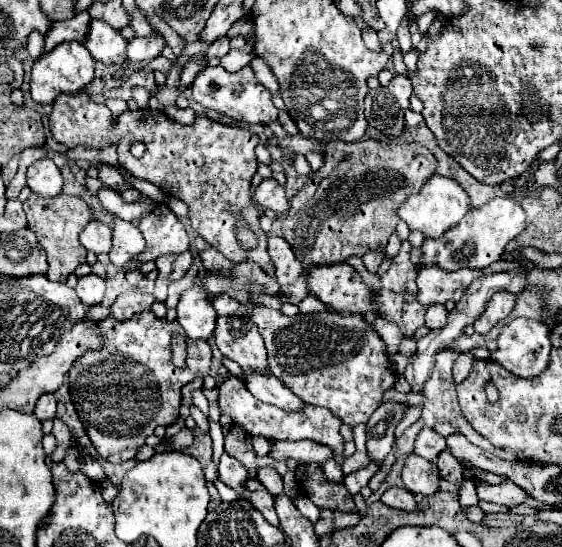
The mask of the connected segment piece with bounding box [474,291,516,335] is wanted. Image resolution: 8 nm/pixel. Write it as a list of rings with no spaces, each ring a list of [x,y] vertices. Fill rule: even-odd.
[[[504,291],[494,293],[486,305],[486,311],[474,323],[476,333],[486,335],[496,323],[500,323],[502,319],[506,319],[510,315],[514,305],[516,305],[516,297],[512,297],[512,293],[504,293]]]

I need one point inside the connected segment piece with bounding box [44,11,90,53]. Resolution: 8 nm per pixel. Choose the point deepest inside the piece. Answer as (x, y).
(74, 29)

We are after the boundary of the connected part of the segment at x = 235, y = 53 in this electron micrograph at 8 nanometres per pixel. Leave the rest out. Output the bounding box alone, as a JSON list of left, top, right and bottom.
[220,49,254,71]

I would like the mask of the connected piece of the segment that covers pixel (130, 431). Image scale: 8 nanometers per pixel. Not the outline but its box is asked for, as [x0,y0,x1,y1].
[68,311,212,463]

